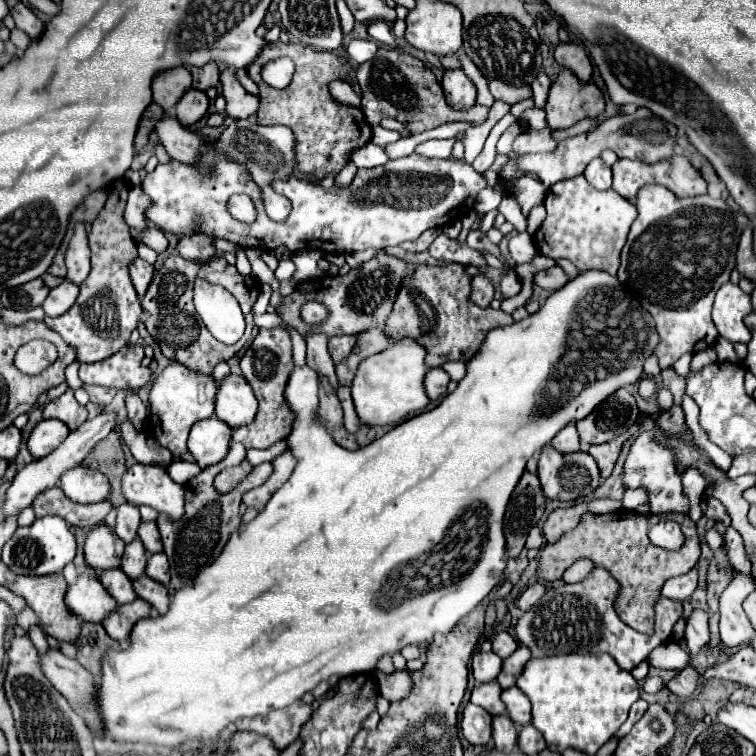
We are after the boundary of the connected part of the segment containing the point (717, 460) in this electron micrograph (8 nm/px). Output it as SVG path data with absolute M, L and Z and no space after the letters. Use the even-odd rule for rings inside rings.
M712 450L712 462L722 470L722 472L728 472L730 464L732 464L732 458L726 456L726 452L722 450Z

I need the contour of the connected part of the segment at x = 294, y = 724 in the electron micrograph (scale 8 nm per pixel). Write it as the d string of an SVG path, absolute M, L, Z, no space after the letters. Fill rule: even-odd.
M296 700L288 708L274 710L266 716L254 716L254 718L242 718L236 722L238 730L252 730L262 736L268 736L276 748L284 750L290 746L302 728L312 716L312 706L304 704L302 700Z

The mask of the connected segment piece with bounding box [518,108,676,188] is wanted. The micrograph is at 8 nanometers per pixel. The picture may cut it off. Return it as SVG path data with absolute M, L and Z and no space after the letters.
M638 108L634 114L616 114L604 122L600 122L594 130L578 134L574 138L566 138L558 142L558 148L548 154L524 154L518 158L518 170L522 174L536 174L538 180L550 188L558 180L574 178L584 172L592 158L598 158L602 150L610 148L618 154L618 158L632 158L646 164L654 164L666 160L674 154L676 144L676 126L658 118L648 108Z

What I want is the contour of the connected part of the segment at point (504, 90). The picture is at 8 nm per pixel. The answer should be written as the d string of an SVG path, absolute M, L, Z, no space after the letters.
M491 78L488 81L488 87L491 94L494 94L495 100L506 100L506 103L514 105L522 98L531 97L532 91L529 86L521 88L516 84L504 82L500 78Z

